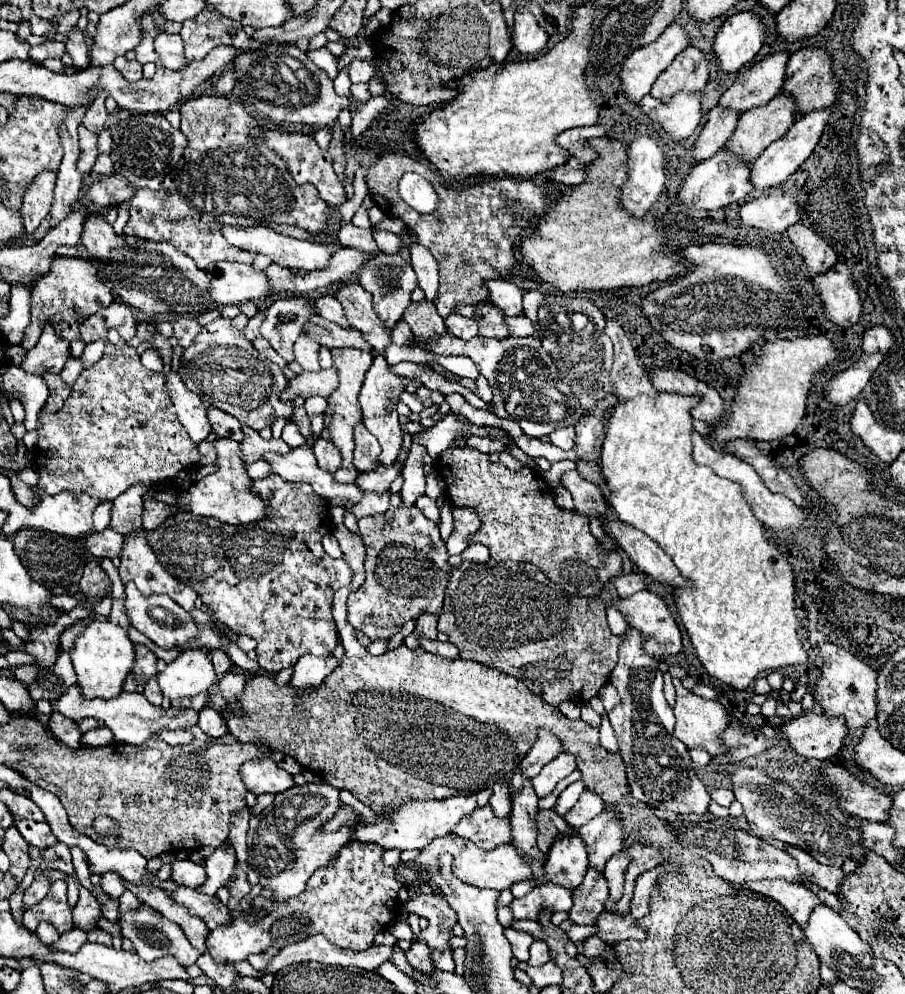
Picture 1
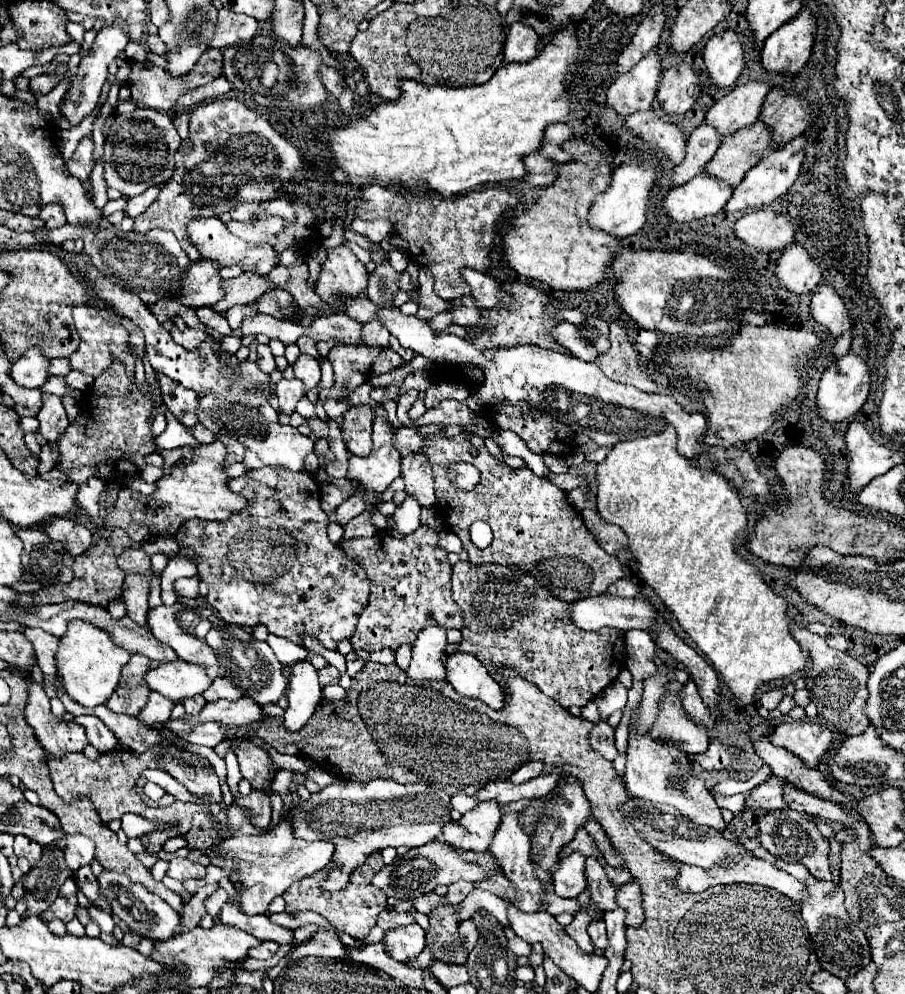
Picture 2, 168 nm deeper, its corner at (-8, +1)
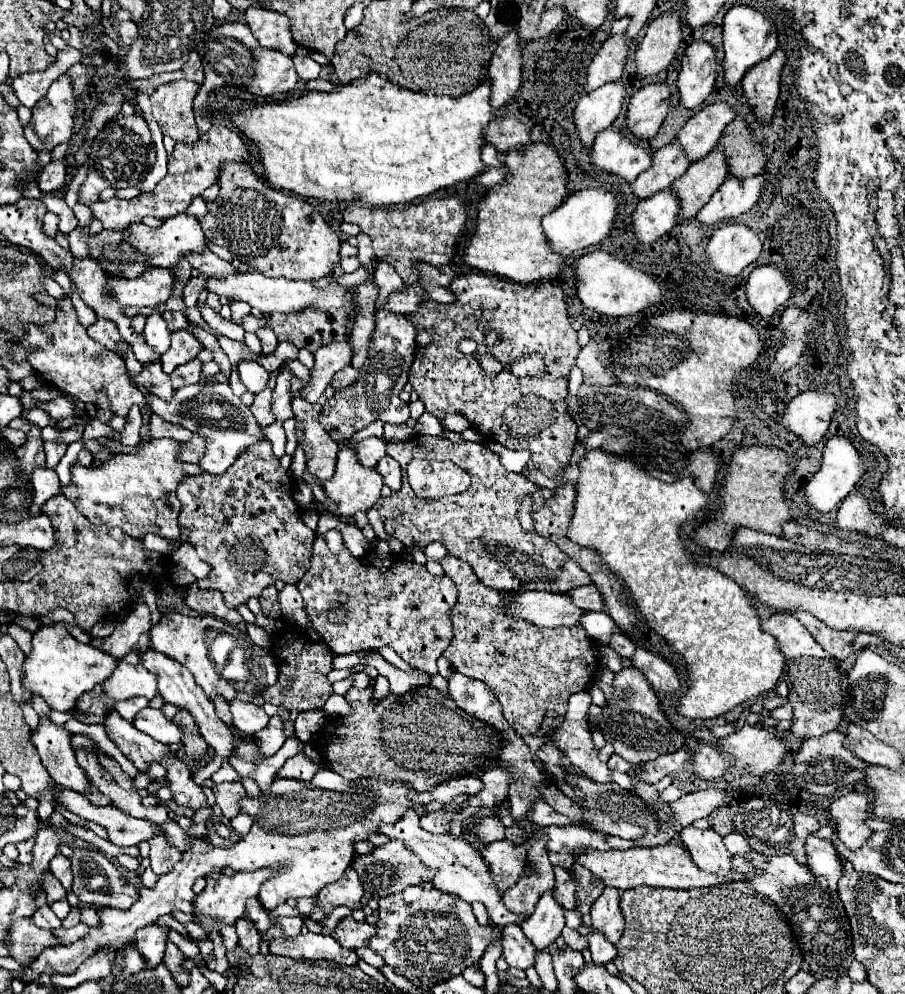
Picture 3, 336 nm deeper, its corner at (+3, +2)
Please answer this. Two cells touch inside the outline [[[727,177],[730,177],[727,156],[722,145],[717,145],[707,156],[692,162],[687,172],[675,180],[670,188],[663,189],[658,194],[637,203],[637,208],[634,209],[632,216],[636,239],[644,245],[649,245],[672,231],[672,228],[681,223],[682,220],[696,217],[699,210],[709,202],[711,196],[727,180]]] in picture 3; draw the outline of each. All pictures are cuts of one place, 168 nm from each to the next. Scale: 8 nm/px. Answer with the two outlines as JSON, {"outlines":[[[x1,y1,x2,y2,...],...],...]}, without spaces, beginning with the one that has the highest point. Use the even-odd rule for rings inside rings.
{"outlines":[[[717,145,707,156,692,162,687,172,670,187,680,200,682,219,696,217,727,177,730,177,729,163,722,145]],[[670,188,640,200,632,216,636,239,644,245,649,245,668,234,683,220,680,209,680,200]]]}

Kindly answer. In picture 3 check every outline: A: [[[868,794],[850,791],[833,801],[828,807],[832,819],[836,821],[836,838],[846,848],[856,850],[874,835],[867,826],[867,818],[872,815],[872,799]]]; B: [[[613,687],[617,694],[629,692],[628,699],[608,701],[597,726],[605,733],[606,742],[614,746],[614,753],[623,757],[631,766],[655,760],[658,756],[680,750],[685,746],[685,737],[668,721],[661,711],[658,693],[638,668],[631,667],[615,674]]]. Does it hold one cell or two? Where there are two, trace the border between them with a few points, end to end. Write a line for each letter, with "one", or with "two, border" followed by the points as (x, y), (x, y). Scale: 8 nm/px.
A: one
B: one

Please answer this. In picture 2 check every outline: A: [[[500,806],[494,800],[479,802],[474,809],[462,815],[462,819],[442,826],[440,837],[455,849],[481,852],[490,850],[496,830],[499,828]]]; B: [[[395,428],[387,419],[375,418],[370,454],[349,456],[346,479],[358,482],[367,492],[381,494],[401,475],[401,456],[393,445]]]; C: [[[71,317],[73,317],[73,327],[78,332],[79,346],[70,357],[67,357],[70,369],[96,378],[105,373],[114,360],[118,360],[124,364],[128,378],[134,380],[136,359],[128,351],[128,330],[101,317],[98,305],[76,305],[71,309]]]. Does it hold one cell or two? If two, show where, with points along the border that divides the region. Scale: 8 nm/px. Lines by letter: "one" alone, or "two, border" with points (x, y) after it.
A: one
B: one
C: one

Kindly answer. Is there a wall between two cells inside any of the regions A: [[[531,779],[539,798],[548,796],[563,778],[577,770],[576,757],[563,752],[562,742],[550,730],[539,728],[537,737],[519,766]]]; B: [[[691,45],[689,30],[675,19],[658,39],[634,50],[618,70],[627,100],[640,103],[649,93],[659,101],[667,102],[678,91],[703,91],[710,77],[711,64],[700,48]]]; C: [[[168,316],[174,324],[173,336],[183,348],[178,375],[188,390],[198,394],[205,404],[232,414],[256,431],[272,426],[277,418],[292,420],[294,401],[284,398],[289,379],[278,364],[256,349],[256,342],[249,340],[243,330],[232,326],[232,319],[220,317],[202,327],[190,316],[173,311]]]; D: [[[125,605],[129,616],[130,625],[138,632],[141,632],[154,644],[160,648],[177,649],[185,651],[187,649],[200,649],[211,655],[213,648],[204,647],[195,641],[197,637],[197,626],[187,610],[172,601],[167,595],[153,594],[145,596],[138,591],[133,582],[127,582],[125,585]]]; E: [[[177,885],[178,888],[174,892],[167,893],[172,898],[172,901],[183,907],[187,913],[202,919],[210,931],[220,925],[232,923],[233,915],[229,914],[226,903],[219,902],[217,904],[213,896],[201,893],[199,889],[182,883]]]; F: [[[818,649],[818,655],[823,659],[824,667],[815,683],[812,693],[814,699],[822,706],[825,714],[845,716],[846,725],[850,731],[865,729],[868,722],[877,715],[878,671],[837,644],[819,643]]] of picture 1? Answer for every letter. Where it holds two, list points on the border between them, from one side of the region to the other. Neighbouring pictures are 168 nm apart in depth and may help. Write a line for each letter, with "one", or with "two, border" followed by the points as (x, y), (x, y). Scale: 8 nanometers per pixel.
A: two, border (562, 750), (547, 764), (531, 779)
B: two, border (690, 46), (686, 47), (655, 78), (649, 93)
C: two, border (202, 327), (194, 338), (193, 343), (183, 349)
D: one
E: one
F: one

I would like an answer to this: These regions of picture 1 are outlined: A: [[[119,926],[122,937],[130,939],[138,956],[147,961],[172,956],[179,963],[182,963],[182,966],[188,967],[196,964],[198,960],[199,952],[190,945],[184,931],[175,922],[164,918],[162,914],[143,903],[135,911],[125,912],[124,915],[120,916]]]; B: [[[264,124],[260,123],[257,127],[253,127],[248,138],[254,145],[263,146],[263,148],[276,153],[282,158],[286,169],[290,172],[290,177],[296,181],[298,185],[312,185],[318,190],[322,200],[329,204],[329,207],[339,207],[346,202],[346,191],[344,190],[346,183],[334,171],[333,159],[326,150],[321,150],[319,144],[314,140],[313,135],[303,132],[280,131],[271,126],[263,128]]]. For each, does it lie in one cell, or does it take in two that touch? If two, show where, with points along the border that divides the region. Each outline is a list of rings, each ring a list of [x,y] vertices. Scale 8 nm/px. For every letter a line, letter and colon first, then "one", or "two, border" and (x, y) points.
A: one
B: one

